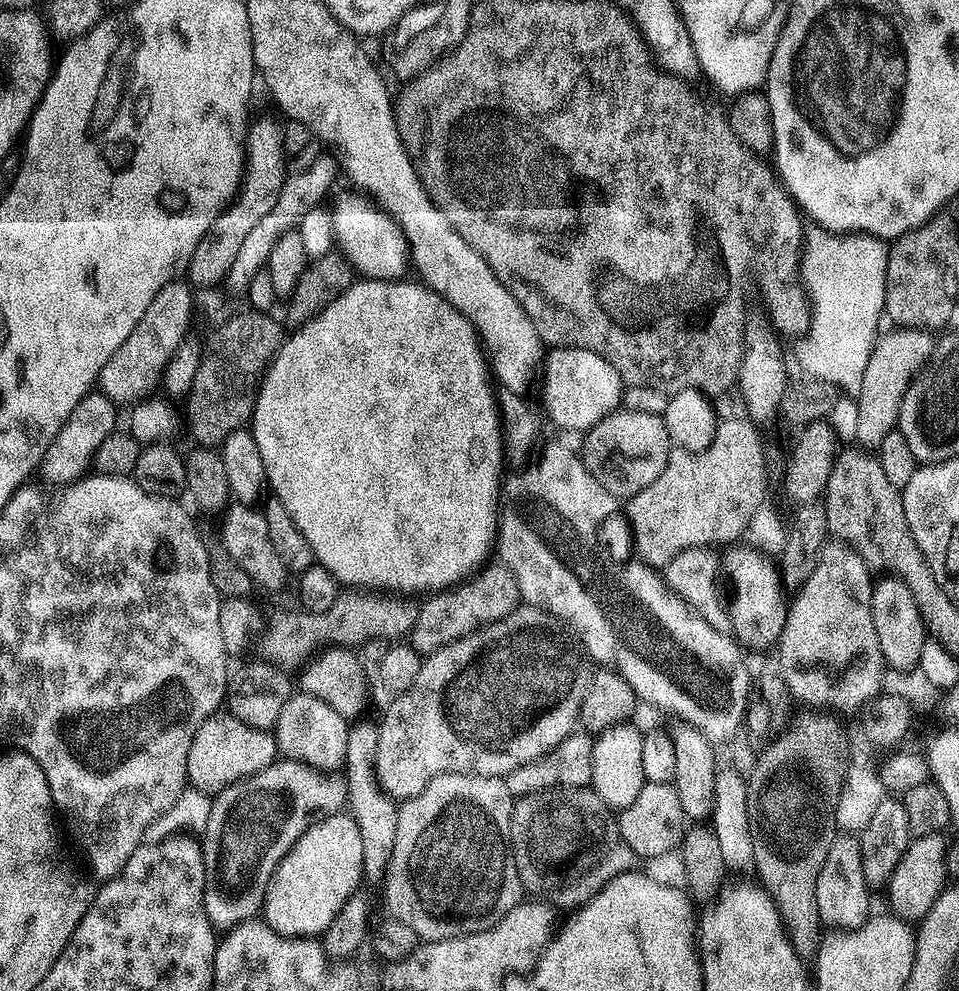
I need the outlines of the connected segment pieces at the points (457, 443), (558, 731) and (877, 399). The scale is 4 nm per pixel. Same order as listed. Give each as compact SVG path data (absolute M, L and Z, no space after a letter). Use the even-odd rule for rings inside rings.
M367 278L357 279L348 287L326 310L322 310L310 322L299 325L296 332L287 337L280 349L276 352L272 363L268 365L268 370L264 374L264 379L260 381L260 388L256 391L256 405L252 411L250 421L250 431L254 434L254 442L258 442L258 454L262 454L262 466L264 467L264 478L267 487L272 488L271 495L286 506L290 513L290 518L294 518L294 526L302 530L302 535L306 537L306 542L310 542L310 550L315 563L321 564L334 578L340 581L341 585L351 586L356 590L393 590L398 594L435 594L441 592L443 588L450 588L453 584L461 583L468 579L473 572L477 571L489 559L488 551L491 553L496 539L496 526L498 523L498 505L500 503L500 490L502 487L502 475L500 471L506 468L504 459L504 447L500 437L500 409L496 403L496 392L493 381L490 379L490 365L486 359L486 353L472 328L471 322L460 313L448 300L443 300L437 292L423 283L407 284L407 279L398 280L370 280Z
M521 603L519 608L506 614L506 618L502 618L498 622L490 622L486 626L474 630L470 634L458 638L458 642L450 642L450 646L442 646L442 650L427 653L418 670L418 678L414 678L414 686L410 686L410 690L393 695L388 709L384 712L384 717L379 717L376 781L380 790L385 795L391 796L393 800L403 802L422 794L422 790L426 790L430 781L447 772L503 778L510 774L510 770L518 770L518 766L524 766L526 762L534 762L534 758L542 758L542 754L554 750L554 746L558 746L558 742L562 742L562 738L577 731L582 698L586 698L586 686L593 674L593 669L588 668L588 664L590 665L589 657L580 647L573 629L562 623L558 617L543 612L541 608L536 608L533 604L525 603Z
M922 328L891 329L877 339L870 350L870 359L866 362L866 371L862 373L862 386L855 393L856 400L856 436L861 445L879 446L886 434L897 431L902 410L902 398L911 386L920 369L928 363L932 351L936 349L936 340L931 331Z

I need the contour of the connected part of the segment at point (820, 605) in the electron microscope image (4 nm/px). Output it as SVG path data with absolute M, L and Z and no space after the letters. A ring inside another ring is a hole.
M843 542L825 543L814 574L806 578L800 588L795 589L788 604L786 622L778 641L780 648L780 668L786 686L797 701L814 704L818 708L856 708L863 709L868 701L881 695L880 683L884 680L886 665L882 646L878 646L878 630L874 630L874 614L870 614L873 573L868 563Z

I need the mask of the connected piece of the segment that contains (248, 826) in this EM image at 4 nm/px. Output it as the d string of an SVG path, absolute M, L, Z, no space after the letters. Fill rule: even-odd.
M278 758L254 775L215 793L210 822L206 822L206 830L202 834L206 870L204 905L213 926L227 930L244 920L253 919L264 907L264 895L278 862L282 862L294 842L298 842L309 826L327 816L337 815L343 809L340 807L347 804L348 782L339 771L316 768L302 760L287 758Z

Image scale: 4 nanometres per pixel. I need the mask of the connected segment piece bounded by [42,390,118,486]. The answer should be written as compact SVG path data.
M99 390L86 393L82 402L74 406L56 441L46 450L42 461L42 473L48 479L45 481L59 486L81 479L93 467L98 446L102 446L102 442L106 442L106 438L117 431L116 412L118 405L106 393Z

